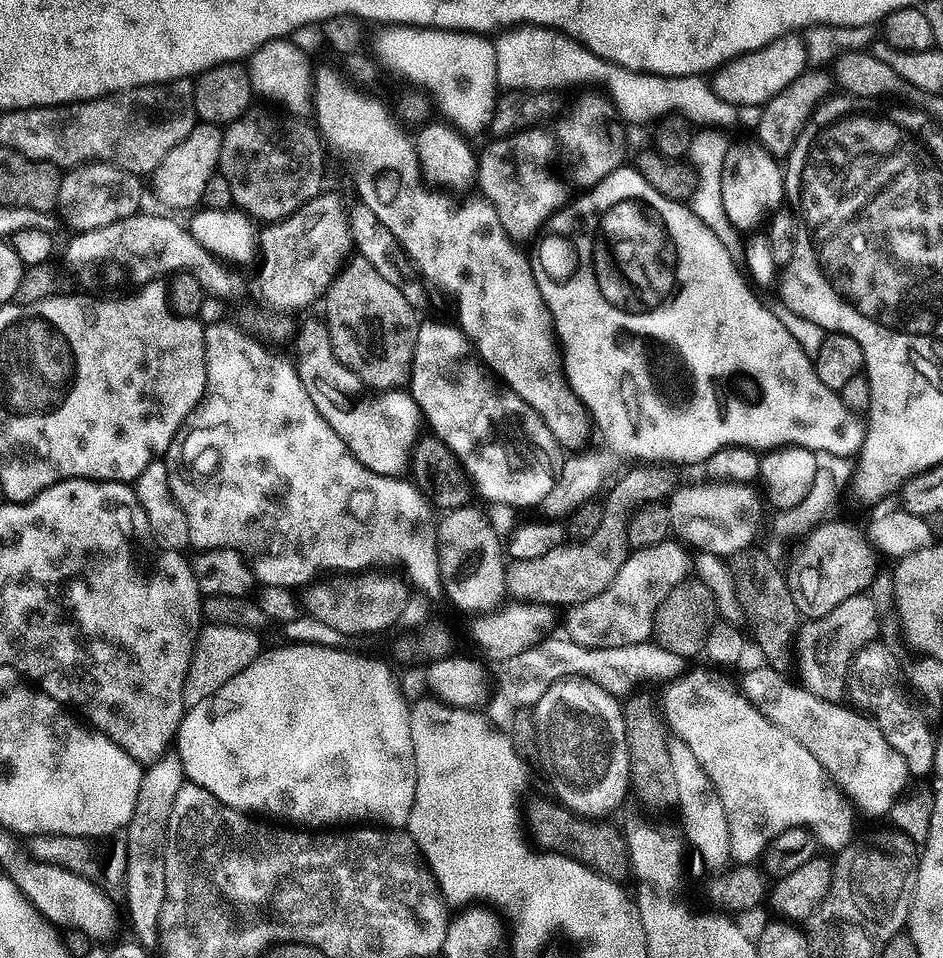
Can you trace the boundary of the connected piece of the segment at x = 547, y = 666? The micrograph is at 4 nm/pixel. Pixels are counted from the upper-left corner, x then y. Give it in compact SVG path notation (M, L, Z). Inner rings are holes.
M545 638L539 644L522 650L522 654L514 654L514 658L506 658L495 665L496 668L496 704L500 708L515 710L532 708L554 686L554 682L564 680L568 676L581 676L584 680L602 686L612 696L624 698L646 680L664 680L671 682L685 671L685 657L670 654L660 644L649 642L634 646L614 646L613 648L587 648L578 646L569 638L551 640Z

